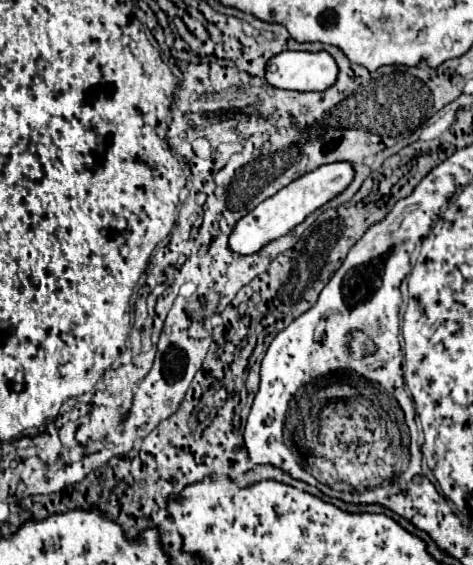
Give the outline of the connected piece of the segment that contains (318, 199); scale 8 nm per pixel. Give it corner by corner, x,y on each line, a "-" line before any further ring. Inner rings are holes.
336,161
328,165
320,165
310,173
300,175
290,185
280,189
276,195
262,201
254,211
250,211
246,217
242,217
236,225
236,229
230,235
230,249
234,253
256,253
272,239
278,239
280,235
286,235
292,231
298,223
302,223
310,213
320,209
324,203
338,197
354,179
354,167
350,161

